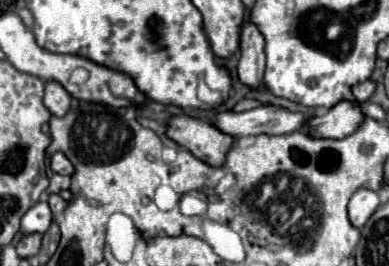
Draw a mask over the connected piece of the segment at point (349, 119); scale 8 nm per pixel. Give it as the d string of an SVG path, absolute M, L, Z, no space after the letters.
M338 102L326 114L314 114L308 118L306 128L316 138L346 138L358 130L364 120L358 102Z

